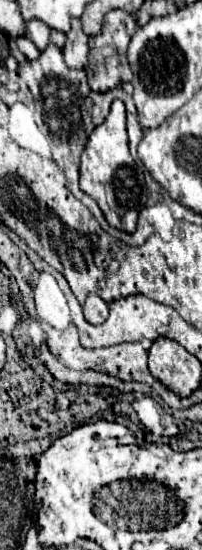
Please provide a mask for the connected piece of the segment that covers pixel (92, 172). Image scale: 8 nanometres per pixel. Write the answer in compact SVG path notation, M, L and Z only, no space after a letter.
M120 99L112 103L112 109L106 121L98 125L88 137L88 143L82 151L82 163L80 163L80 189L98 203L106 221L112 227L120 231L128 231L128 233L136 229L138 213L144 207L144 191L136 181L134 159L130 157L130 151L128 151L126 111Z

